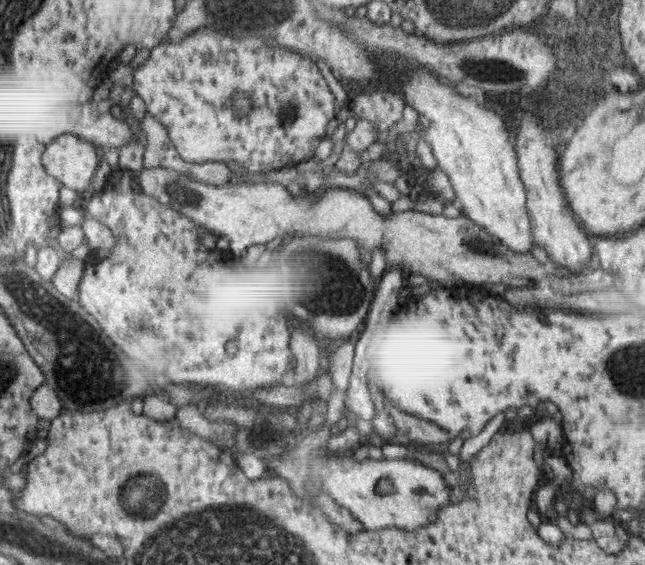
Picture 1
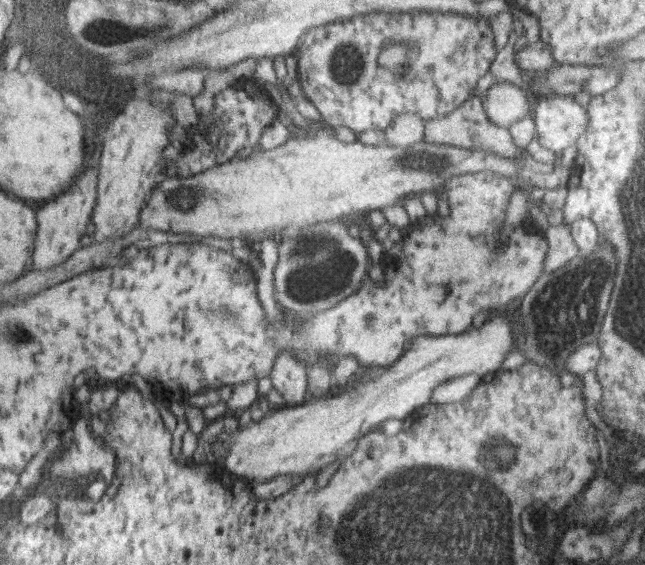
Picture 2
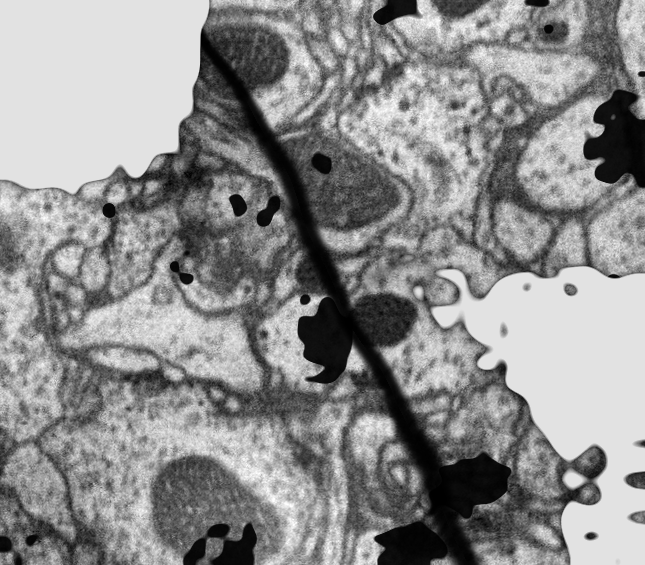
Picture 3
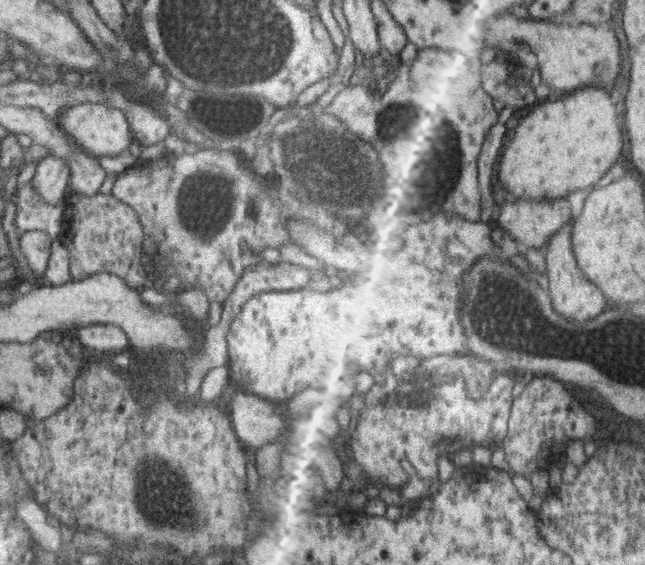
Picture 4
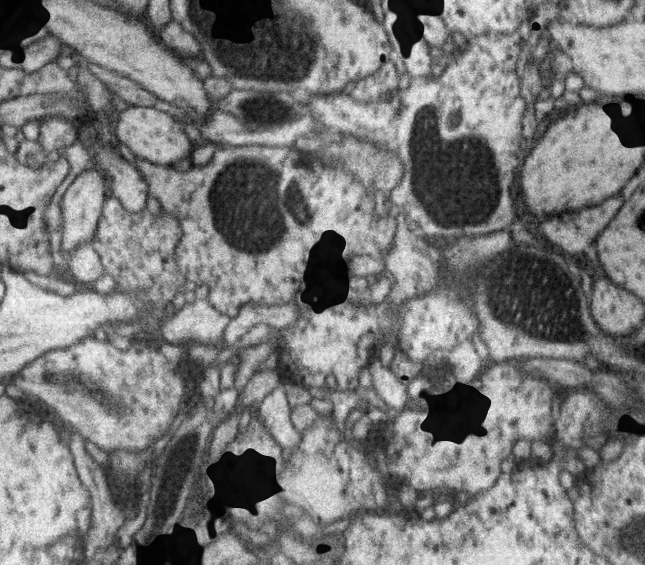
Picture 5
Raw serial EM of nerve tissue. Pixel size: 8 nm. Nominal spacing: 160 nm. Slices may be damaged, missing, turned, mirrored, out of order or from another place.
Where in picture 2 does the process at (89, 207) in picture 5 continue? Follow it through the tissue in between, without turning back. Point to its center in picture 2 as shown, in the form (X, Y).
(467, 127)

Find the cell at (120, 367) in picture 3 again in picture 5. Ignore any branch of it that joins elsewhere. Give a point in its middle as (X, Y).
(199, 323)

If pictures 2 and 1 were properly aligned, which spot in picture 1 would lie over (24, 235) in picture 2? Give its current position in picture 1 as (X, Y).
(608, 271)

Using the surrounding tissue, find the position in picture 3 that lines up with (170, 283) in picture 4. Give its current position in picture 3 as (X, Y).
(205, 293)

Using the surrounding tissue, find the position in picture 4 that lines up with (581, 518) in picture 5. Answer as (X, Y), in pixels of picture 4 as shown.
(527, 516)

